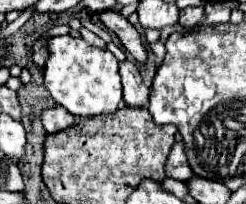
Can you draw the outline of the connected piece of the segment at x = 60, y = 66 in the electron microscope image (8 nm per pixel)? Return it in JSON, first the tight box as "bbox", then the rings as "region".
{"bbox":[42,34,122,116],"region":[[[70,34],[54,36],[46,44],[48,58],[42,68],[44,86],[56,104],[64,106],[74,116],[110,114],[122,106],[122,84],[118,74],[118,60],[106,48],[96,48],[84,38],[72,38]]]}

